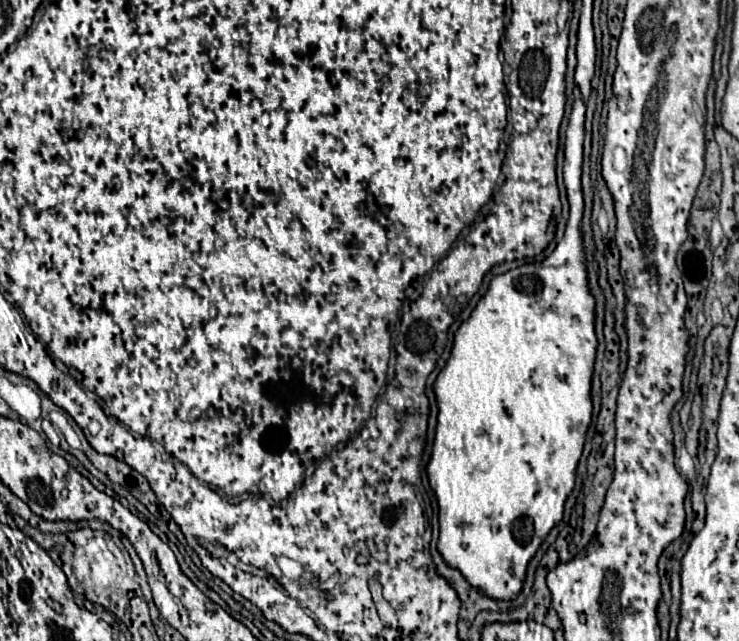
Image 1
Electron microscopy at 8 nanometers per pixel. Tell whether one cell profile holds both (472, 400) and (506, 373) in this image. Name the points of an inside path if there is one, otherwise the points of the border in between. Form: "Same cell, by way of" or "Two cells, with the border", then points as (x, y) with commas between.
Same cell, by way of (489, 384)

